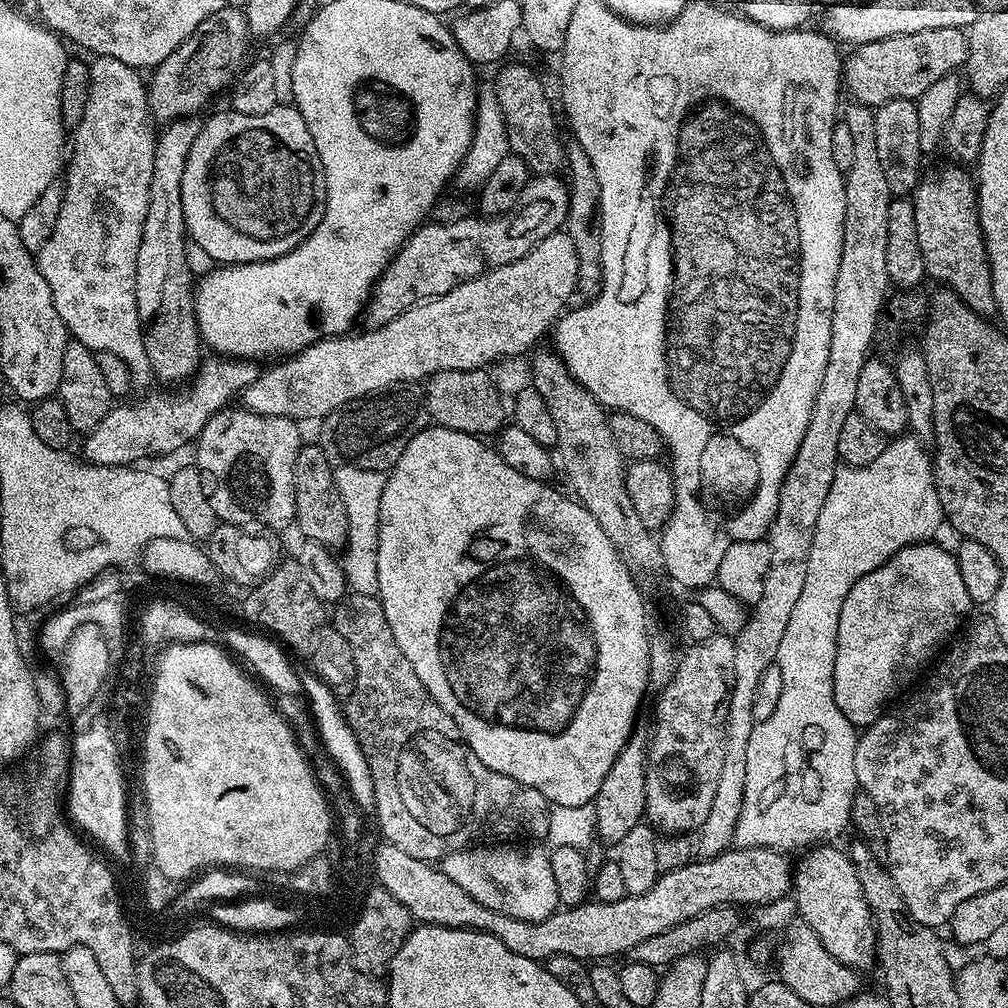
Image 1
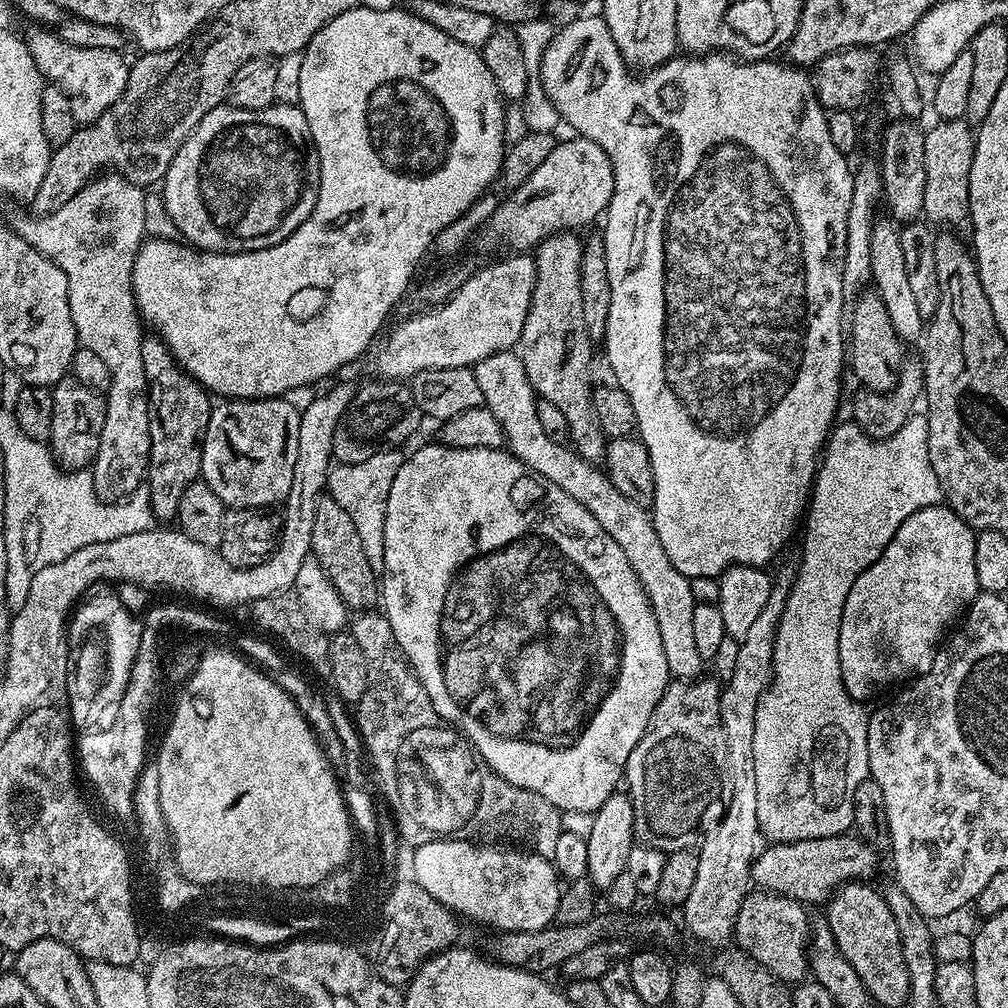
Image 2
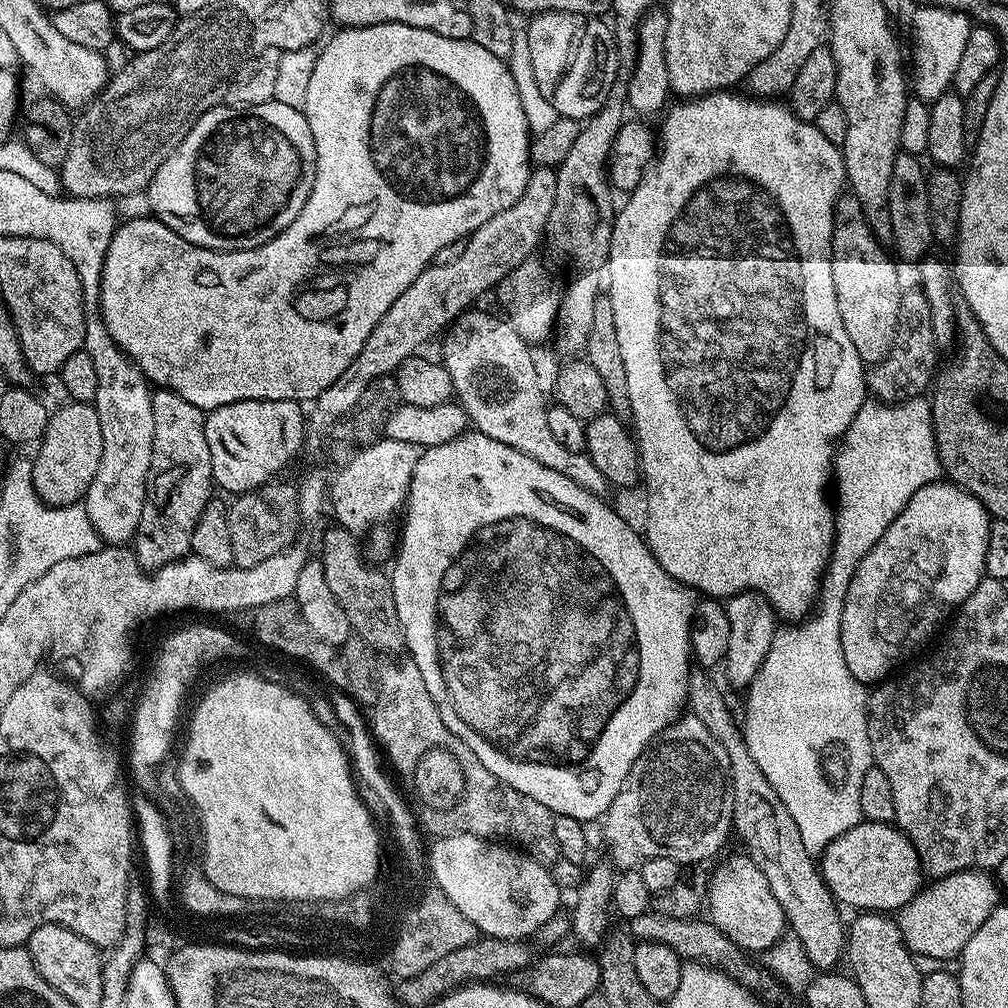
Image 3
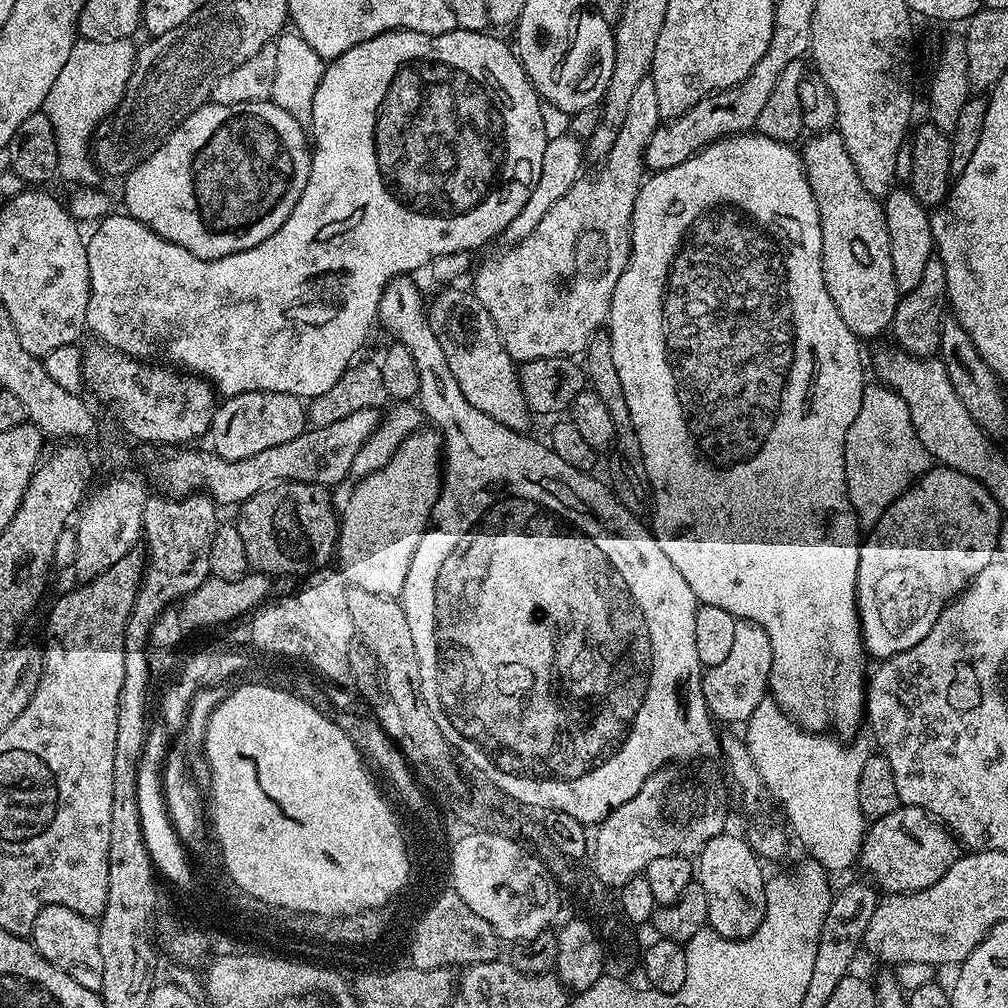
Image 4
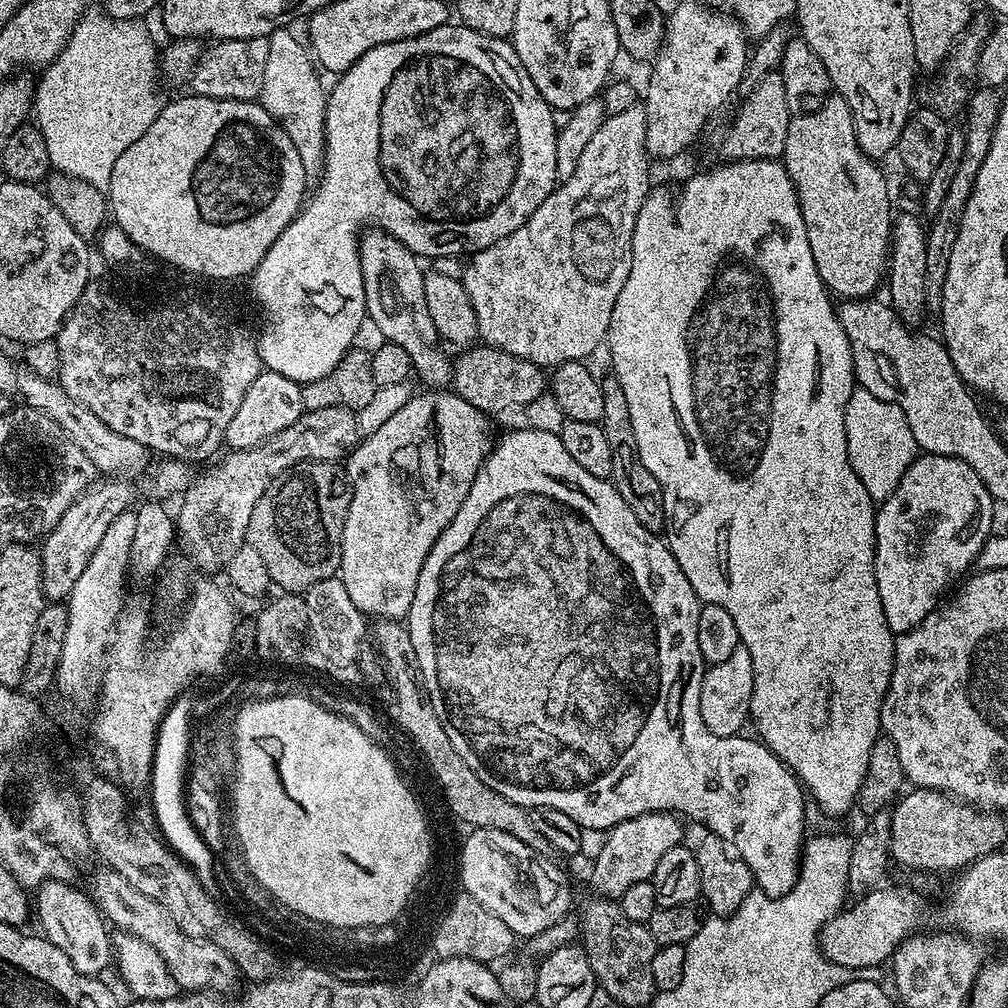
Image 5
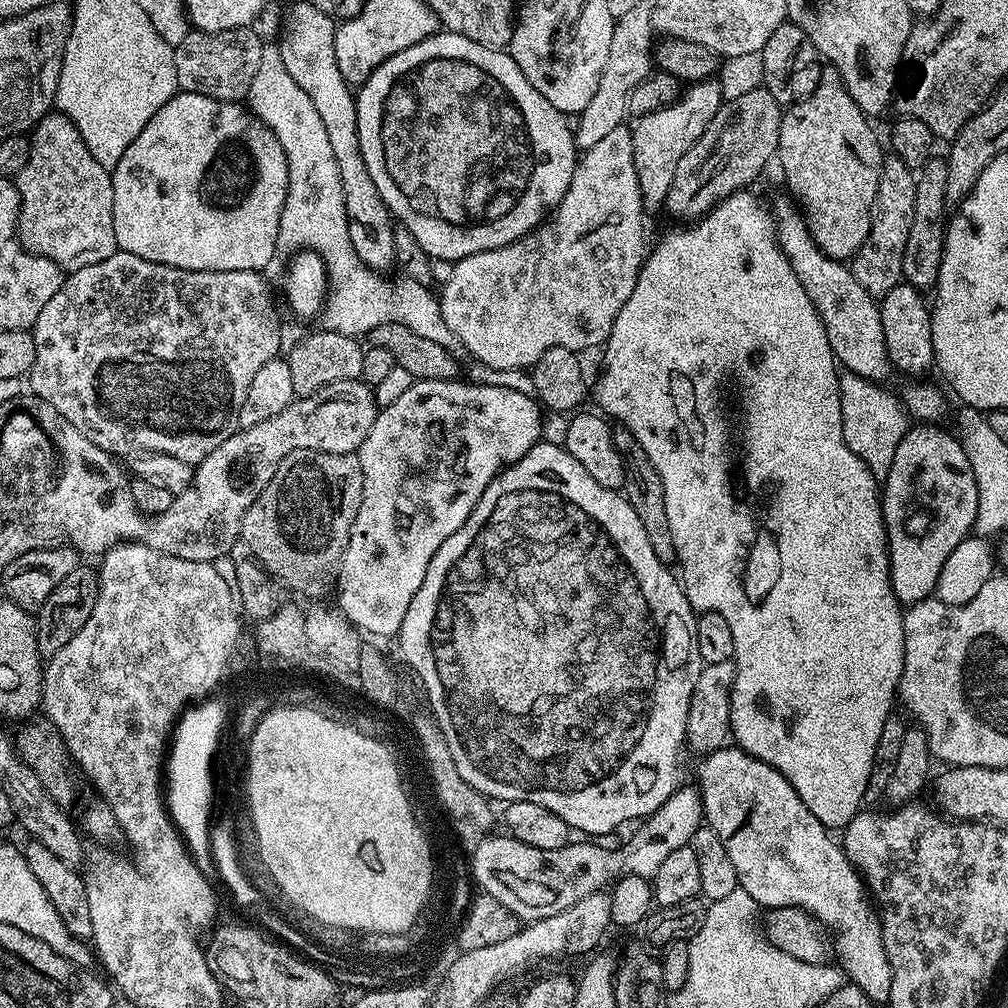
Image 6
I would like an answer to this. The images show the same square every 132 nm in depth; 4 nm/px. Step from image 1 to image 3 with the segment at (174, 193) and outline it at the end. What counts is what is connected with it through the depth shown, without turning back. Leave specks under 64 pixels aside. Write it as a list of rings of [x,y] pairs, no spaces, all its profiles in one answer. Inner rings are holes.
[[[167,390],[152,392],[152,409],[154,442],[148,489],[134,537],[136,561],[145,570],[161,568],[189,555],[196,519],[214,496],[210,446],[206,446],[204,429],[205,409],[186,402],[182,394]]]

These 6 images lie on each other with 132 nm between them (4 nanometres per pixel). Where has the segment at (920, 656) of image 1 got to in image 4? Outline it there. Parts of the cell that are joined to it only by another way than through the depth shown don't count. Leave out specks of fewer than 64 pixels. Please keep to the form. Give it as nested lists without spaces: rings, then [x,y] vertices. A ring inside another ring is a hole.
[[[943,466],[933,467],[925,472],[911,488],[905,490],[890,505],[886,514],[882,514],[878,523],[863,537],[858,558],[856,609],[860,615],[860,633],[864,636],[864,651],[869,657],[876,656],[877,661],[889,660],[894,654],[902,654],[902,650],[910,650],[910,646],[918,646],[918,642],[922,642],[922,638],[926,638],[926,634],[930,634],[930,626],[934,626],[934,622],[938,622],[938,614],[942,614],[944,607],[952,603],[975,576],[982,574],[982,570],[986,570],[986,566],[990,566],[993,560],[997,559],[996,543],[1001,519],[1000,505],[979,480],[973,480],[971,476],[962,474],[957,468]]]

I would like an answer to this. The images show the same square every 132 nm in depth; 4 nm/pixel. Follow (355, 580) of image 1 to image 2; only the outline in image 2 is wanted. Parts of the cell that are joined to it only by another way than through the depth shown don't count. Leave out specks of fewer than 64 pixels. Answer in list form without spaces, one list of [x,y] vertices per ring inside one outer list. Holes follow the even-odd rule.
[[[399,449],[380,451],[364,463],[341,464],[329,471],[327,493],[353,519],[361,537],[362,550],[376,575],[381,575],[384,570],[386,502],[404,458],[405,453]]]

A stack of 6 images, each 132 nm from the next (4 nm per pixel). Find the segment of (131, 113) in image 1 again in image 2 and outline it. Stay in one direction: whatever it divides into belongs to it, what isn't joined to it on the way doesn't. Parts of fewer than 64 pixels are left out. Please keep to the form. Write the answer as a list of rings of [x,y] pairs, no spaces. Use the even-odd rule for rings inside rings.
[[[47,27],[33,28],[33,32],[26,36],[26,43],[38,70],[45,81],[56,84],[68,95],[77,125],[93,124],[107,108],[118,102],[122,90],[126,90],[130,64],[127,59],[124,61],[125,53],[72,46]],[[101,174],[92,180],[66,206],[54,210],[48,216],[20,216],[11,221],[12,229],[34,250],[38,250],[50,262],[66,273],[70,318],[74,318],[76,339],[86,350],[94,350],[110,369],[110,386],[106,393],[106,422],[102,430],[102,442],[98,442],[98,454],[91,465],[94,490],[100,500],[120,502],[132,495],[145,483],[150,454],[150,430],[148,429],[148,385],[146,370],[142,370],[142,321],[136,310],[132,293],[134,258],[146,239],[146,192],[141,185],[132,184],[125,176]]]

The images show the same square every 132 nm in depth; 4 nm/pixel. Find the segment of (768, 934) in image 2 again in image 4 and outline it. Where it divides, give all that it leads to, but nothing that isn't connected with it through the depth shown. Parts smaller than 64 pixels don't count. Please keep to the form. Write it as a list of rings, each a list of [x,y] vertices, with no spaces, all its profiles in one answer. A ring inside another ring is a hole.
[[[731,831],[719,832],[702,850],[694,860],[694,876],[706,890],[706,906],[708,907],[707,927],[713,928],[723,940],[744,940],[762,926],[762,918],[766,914],[766,875],[760,867],[762,861],[748,845],[743,835],[731,836]]]

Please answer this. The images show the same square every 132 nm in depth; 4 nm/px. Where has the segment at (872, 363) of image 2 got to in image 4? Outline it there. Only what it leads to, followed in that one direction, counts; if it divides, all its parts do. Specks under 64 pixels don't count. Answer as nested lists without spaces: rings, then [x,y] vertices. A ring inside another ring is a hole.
[[[839,131],[817,132],[809,135],[803,144],[804,169],[808,175],[810,190],[814,194],[814,202],[818,202],[822,226],[822,278],[826,282],[830,302],[838,306],[842,322],[846,322],[848,329],[857,338],[880,336],[891,329],[894,310],[901,297],[894,282],[894,266],[890,262],[890,234],[886,230],[883,203],[877,196],[870,194],[866,186],[862,186],[862,178],[858,178],[858,170],[854,170],[850,154],[846,154],[846,142],[842,142]]]

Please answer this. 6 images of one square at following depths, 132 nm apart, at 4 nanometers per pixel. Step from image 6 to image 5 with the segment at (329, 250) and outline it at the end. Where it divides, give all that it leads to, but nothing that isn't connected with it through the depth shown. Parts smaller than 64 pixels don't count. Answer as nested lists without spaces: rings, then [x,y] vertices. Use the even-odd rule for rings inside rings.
[[[288,26],[275,28],[268,37],[270,55],[266,57],[266,75],[262,78],[262,90],[258,100],[282,126],[282,130],[290,134],[290,142],[294,142],[294,147],[298,149],[298,158],[302,158],[305,174],[309,178],[316,178],[324,170],[326,151],[324,135],[328,105],[326,84],[324,88],[323,82],[320,81],[321,73],[305,41],[301,37],[300,41],[290,29]]]

